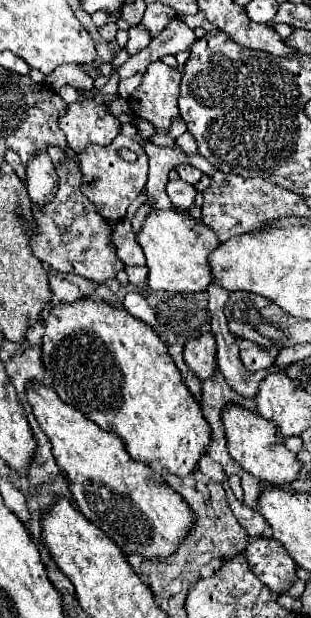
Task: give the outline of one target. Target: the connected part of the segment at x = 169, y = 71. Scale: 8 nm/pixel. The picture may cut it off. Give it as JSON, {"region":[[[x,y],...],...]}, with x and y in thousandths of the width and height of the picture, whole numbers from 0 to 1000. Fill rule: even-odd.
{"region":[[[498,99],[473,108],[466,125],[453,131],[453,138],[421,150],[415,157],[415,170],[421,180],[479,196],[498,209],[550,209],[556,193],[576,189],[576,173],[569,173],[569,157],[576,157],[576,134],[582,134],[582,118],[543,105],[531,105],[524,99]]]}

